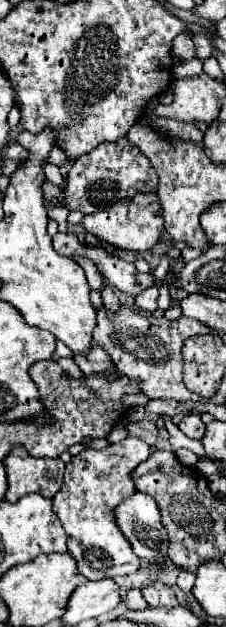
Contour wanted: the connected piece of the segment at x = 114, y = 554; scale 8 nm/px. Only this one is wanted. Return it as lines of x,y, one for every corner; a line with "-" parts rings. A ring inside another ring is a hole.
126,437
104,449
86,449
72,457
66,465
64,483
52,497
52,507
68,533
68,551
78,561
78,569
90,581
104,577
130,575
140,569
140,557
132,551
130,541
122,535
114,509
136,493
132,471
150,457
150,447
136,439

